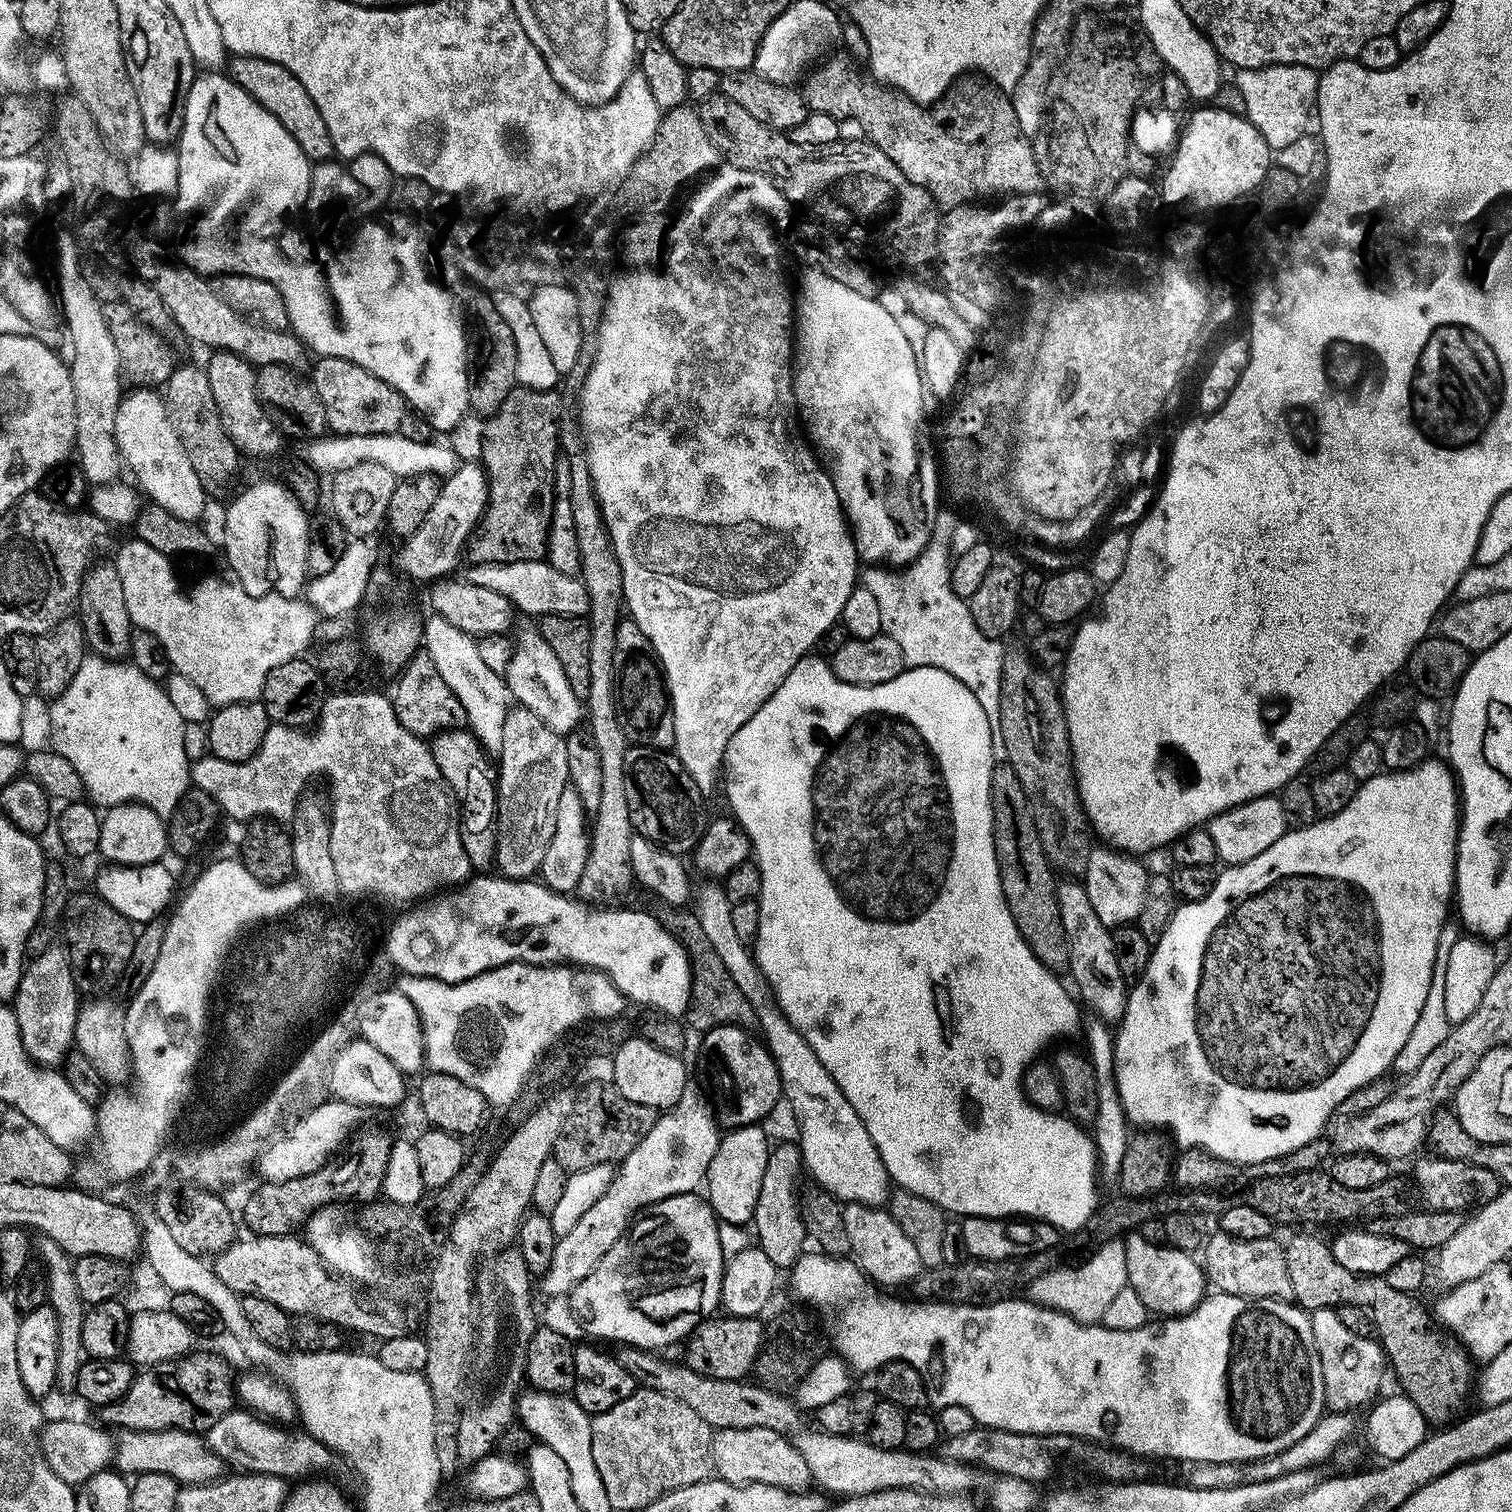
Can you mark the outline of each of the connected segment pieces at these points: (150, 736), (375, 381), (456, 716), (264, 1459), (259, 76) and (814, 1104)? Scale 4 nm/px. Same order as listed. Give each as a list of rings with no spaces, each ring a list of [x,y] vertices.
[[[88,654],[85,655],[81,666],[78,667],[78,672],[74,674],[73,680],[60,696],[51,701],[50,706],[52,709],[48,712],[48,720],[52,723],[51,747],[63,754],[70,762],[70,766],[74,766],[74,770],[78,770],[78,778],[82,778],[87,799],[93,805],[107,810],[116,804],[145,804],[147,808],[154,810],[154,814],[158,814],[162,818],[172,815],[174,806],[178,806],[178,802],[190,787],[190,761],[186,758],[186,750],[182,750],[182,730],[185,726],[182,714],[178,714],[178,710],[174,710],[170,698],[166,698],[163,687],[157,681],[146,678],[146,674],[142,674],[142,670],[138,670],[131,662],[103,660],[100,656]]]
[[[319,357],[311,365],[310,381],[319,398],[326,406],[328,424],[337,433],[346,436],[369,436],[370,434],[396,434],[404,424],[404,415],[410,412],[402,393],[394,390],[382,378],[378,378],[370,370],[350,362],[346,358]]]
[[[425,650],[417,652],[408,661],[406,667],[395,677],[394,683],[396,683],[396,689],[390,692],[394,714],[398,714],[398,722],[402,722],[402,726],[406,726],[406,730],[410,730],[410,734],[421,738],[431,738],[438,735],[439,732],[449,732],[452,728],[464,728],[467,725],[467,716],[462,704],[455,697],[454,691],[446,686],[445,679],[438,674],[433,659]]]
[[[233,1408],[208,1428],[204,1442],[209,1451],[225,1463],[238,1464],[243,1471],[255,1475],[278,1476],[285,1480],[302,1480],[329,1466],[333,1453],[315,1436],[301,1432],[288,1432],[271,1421],[257,1418],[244,1408]]]
[[[233,55],[227,61],[226,72],[235,84],[242,86],[266,110],[270,110],[270,114],[279,118],[282,126],[286,126],[288,134],[296,139],[298,146],[302,146],[309,161],[333,159],[334,149],[330,130],[326,130],[326,122],[318,106],[314,106],[314,98],[306,94],[306,86],[302,86],[302,82],[298,82],[298,78],[290,74],[286,66],[257,56]]]
[[[716,882],[704,883],[708,884],[702,885],[700,893],[697,891],[694,896],[694,904],[696,902],[694,911],[700,919],[702,934],[706,934],[706,938],[710,938],[710,946],[714,946],[714,954],[718,954],[718,958],[722,958],[722,966],[726,966],[730,978],[734,978],[734,986],[738,986],[738,990],[742,990],[742,994],[746,994],[750,1006],[754,1006],[756,1017],[760,1019],[759,1031],[764,1032],[763,1043],[774,1058],[780,1075],[783,1103],[785,1105],[788,1103],[788,1108],[792,1111],[793,1118],[796,1119],[796,1128],[800,1131],[798,1143],[802,1164],[807,1175],[809,1172],[812,1175],[809,1177],[815,1183],[819,1184],[821,1188],[825,1188],[831,1196],[841,1202],[883,1205],[890,1195],[890,1181],[886,1166],[878,1154],[878,1146],[874,1146],[874,1138],[870,1138],[870,1134],[866,1130],[862,1118],[858,1118],[854,1106],[850,1106],[850,1102],[846,1102],[846,1094],[842,1094],[842,1090],[838,1090],[838,1082],[834,1082],[834,1078],[828,1073],[826,1066],[822,1066],[822,1062],[818,1062],[818,1054],[814,1054],[812,1047],[804,1041],[803,1034],[780,1013],[772,991],[768,988],[764,975],[756,965],[755,955],[750,951],[749,945],[744,944],[742,938],[738,938],[737,932],[734,931],[734,922],[730,919],[733,903],[726,898],[723,887]]]

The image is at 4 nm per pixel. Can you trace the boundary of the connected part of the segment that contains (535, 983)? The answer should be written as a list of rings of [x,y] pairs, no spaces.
[[[521,963],[503,964],[497,968],[491,968],[489,972],[483,972],[474,978],[463,980],[457,984],[448,984],[444,980],[432,980],[429,976],[404,976],[401,979],[401,984],[398,984],[398,989],[399,992],[404,994],[413,1003],[417,1014],[420,1016],[420,1025],[424,1032],[424,1054],[427,1067],[433,1072],[441,1072],[442,1074],[452,1075],[454,1078],[460,1079],[466,1086],[470,1086],[478,1091],[479,1094],[482,1094],[489,1105],[501,1104],[501,1106],[507,1106],[512,1104],[514,1098],[524,1089],[526,1081],[533,1075],[532,1067],[537,1067],[541,1056],[561,1038],[567,1037],[573,1031],[571,1028],[575,1024],[582,1023],[584,1015],[588,1012],[587,1006],[580,1001],[580,988],[576,985],[576,980],[572,977],[571,970],[573,971],[568,966],[545,966],[543,964]]]

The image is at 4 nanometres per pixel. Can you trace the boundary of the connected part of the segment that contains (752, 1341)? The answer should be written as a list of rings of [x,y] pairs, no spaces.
[[[721,1316],[722,1318],[703,1319],[693,1329],[693,1344],[687,1343],[682,1358],[688,1368],[704,1377],[719,1380],[745,1379],[753,1371],[753,1364],[759,1356],[761,1345],[766,1340],[757,1317]]]

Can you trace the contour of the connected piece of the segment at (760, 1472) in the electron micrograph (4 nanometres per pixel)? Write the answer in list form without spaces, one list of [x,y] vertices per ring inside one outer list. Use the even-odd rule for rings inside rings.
[[[765,1428],[713,1431],[712,1467],[719,1479],[732,1484],[769,1484],[791,1492],[802,1492],[813,1483],[810,1469],[798,1450],[781,1433]]]

